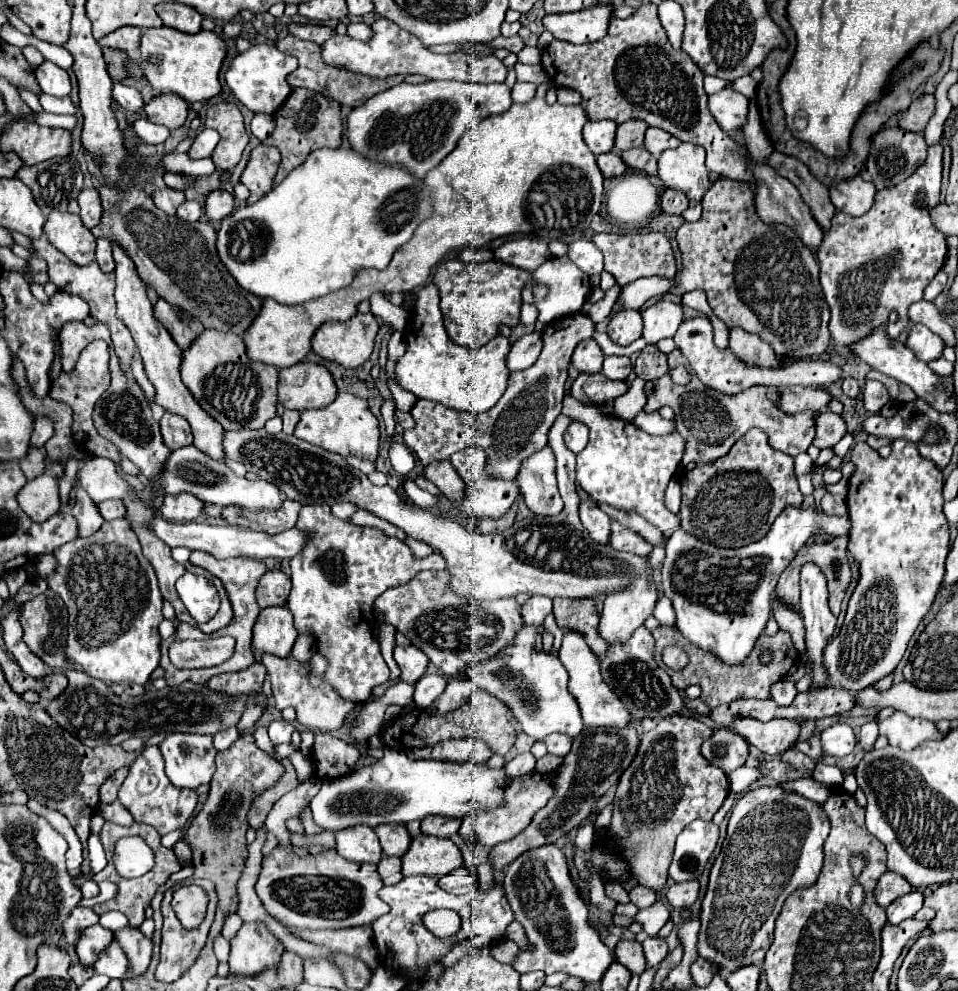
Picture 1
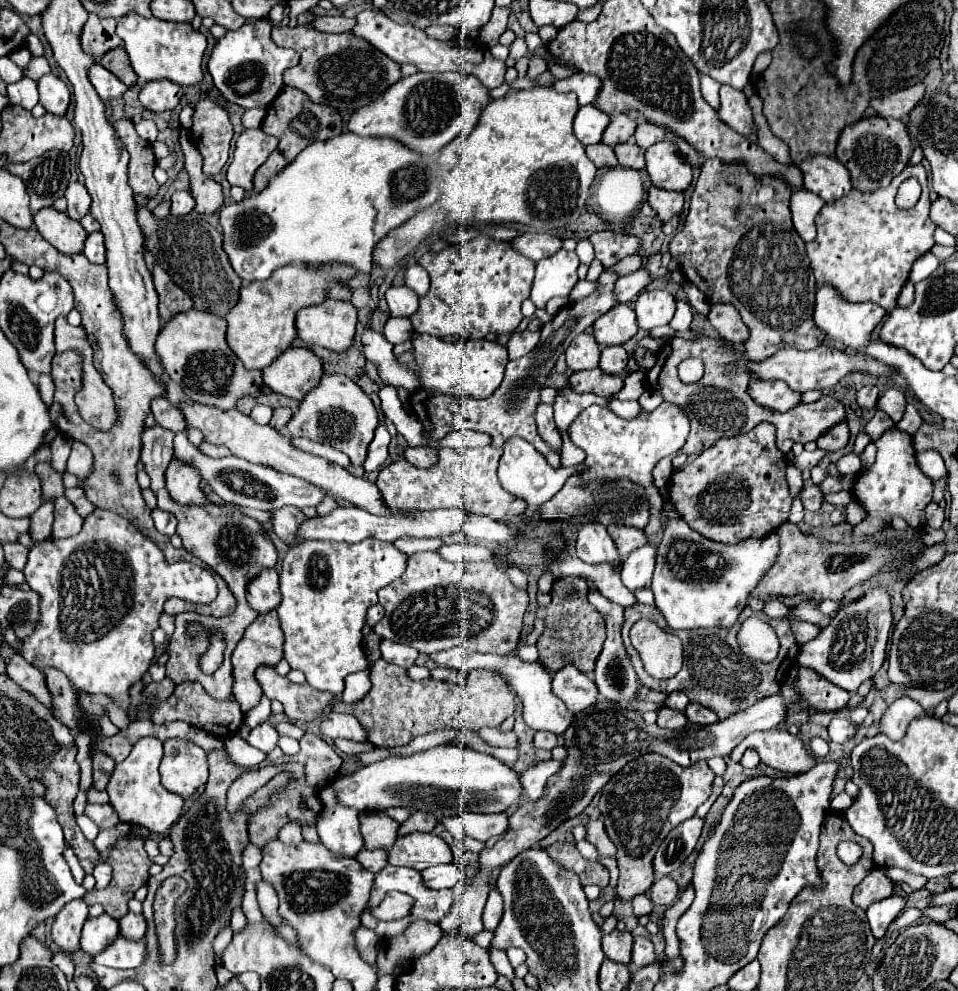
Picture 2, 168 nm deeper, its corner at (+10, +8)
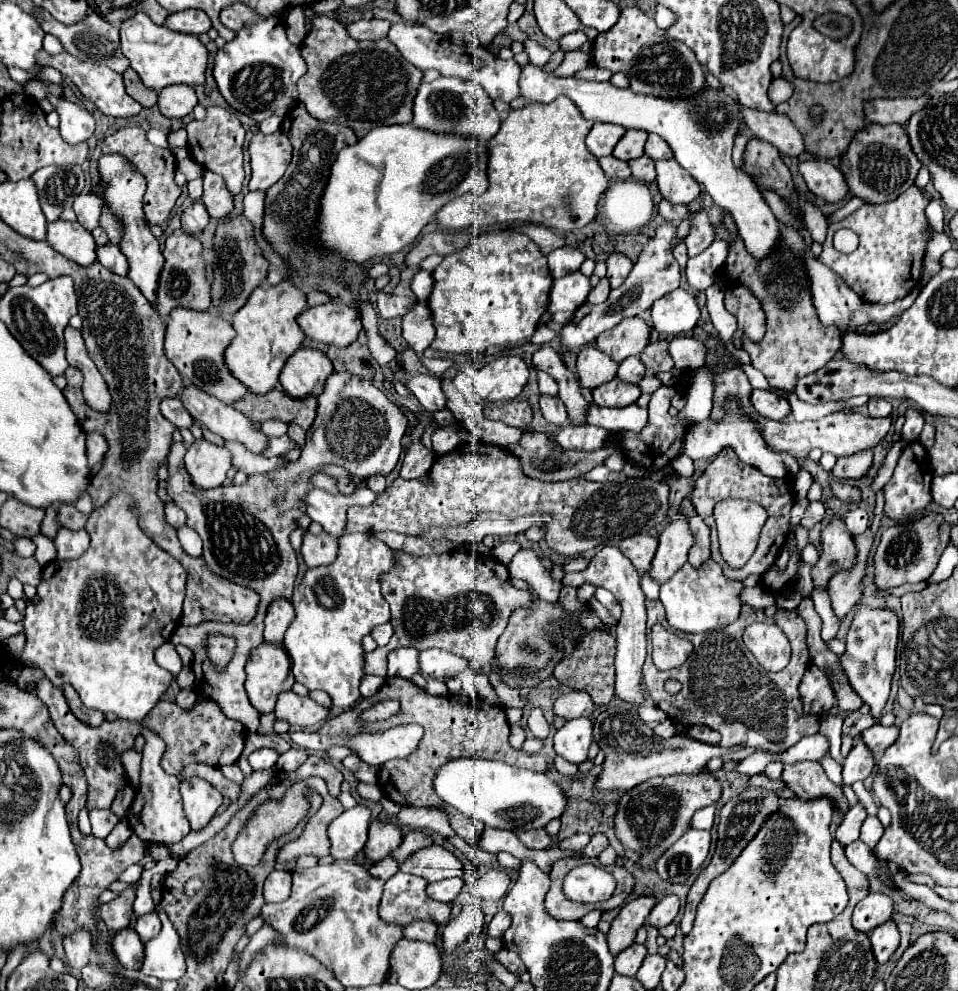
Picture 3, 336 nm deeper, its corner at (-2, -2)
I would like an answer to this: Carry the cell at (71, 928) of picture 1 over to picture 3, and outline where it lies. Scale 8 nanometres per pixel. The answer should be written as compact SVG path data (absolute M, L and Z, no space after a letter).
M80 929L64 939L64 951L70 969L82 969L92 955L92 941L86 929Z

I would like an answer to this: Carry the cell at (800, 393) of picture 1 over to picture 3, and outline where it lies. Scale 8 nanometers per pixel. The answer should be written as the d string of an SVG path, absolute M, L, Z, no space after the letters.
M754 389L750 395L750 403L762 417L768 417L772 421L784 421L790 415L790 403L774 391Z

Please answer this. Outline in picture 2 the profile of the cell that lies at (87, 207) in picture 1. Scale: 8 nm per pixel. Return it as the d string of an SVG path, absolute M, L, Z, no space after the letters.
M70 183L66 189L66 199L68 199L68 215L76 221L80 221L88 209L90 209L90 195L88 189L82 183Z

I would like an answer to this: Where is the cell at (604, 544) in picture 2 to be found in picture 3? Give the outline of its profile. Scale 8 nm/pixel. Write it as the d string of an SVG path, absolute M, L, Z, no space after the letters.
M604 547L590 561L590 567L584 573L564 573L564 585L580 587L582 583L594 583L596 587L606 587L616 595L622 605L622 617L614 629L618 651L616 651L616 697L630 703L644 703L642 689L642 665L646 657L646 609L644 609L644 593L640 589L640 573L636 567L620 553L618 547Z

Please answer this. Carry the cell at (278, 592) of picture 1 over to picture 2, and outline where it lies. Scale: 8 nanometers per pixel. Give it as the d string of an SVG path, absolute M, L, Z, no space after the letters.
M264 569L252 583L248 585L248 603L258 613L268 613L280 603L280 587L278 573L274 569Z

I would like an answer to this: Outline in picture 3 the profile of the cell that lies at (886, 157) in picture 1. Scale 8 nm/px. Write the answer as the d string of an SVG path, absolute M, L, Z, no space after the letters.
M868 123L854 135L850 147L842 155L840 171L844 173L844 179L856 197L862 197L870 203L888 203L912 187L920 167L922 165L912 153L906 129L902 125L882 127Z

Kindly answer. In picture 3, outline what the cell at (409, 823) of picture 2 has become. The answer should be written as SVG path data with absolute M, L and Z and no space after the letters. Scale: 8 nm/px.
M408 831L402 839L402 843L392 851L392 857L402 863L406 857L410 857L414 851L418 849L424 849L424 847L430 847L432 845L432 837L422 833L422 831Z

